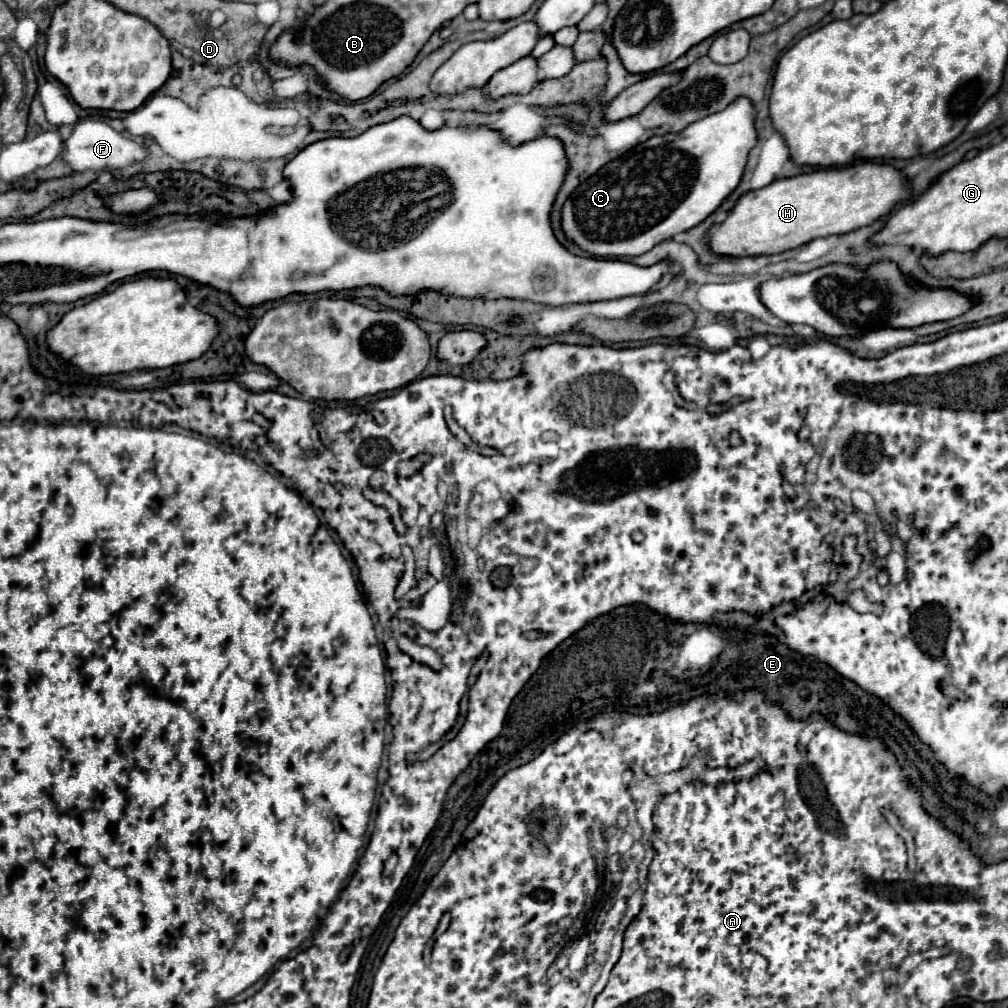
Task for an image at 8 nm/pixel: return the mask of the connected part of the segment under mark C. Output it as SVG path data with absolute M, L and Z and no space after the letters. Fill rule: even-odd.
M738 98L726 110L678 134L652 136L602 166L570 194L560 212L562 230L570 242L592 256L640 256L712 214L738 186L754 144L754 106L748 98Z

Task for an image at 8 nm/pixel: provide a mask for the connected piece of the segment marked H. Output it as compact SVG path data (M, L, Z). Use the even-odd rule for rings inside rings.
M860 162L846 168L816 170L746 192L730 210L728 218L710 234L708 246L718 256L760 256L778 254L816 238L846 234L880 216L886 216L896 202L910 196L910 184L890 164Z

